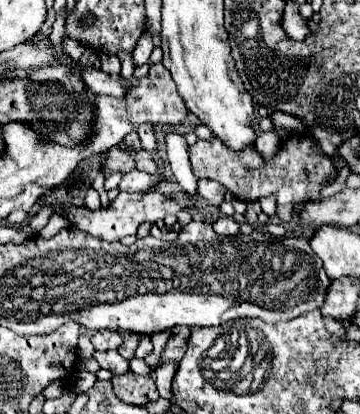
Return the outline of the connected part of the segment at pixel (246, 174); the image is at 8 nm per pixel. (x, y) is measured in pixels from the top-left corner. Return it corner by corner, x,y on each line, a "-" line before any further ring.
290,133
280,139
278,151
272,155
272,159
264,159
256,145
248,147
248,151
240,151
240,155
232,155
220,139
202,141
198,139
196,145
188,149
192,171
198,179
214,179
222,183
236,199
240,201
258,201
260,197
274,195
277,203
277,215
282,222
288,222
294,215
294,209
304,201
316,201
320,199
320,191
324,185
332,183
338,175
338,169
334,167
332,159
318,149
314,149
314,143
308,133

